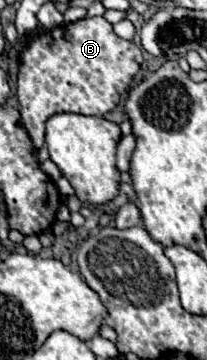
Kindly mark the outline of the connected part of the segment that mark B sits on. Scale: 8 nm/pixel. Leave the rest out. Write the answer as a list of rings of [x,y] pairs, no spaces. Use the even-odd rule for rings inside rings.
[[[102,16],[84,18],[72,24],[62,24],[56,30],[42,34],[40,38],[36,38],[32,44],[24,48],[20,58],[22,60],[20,60],[16,96],[20,102],[22,126],[30,134],[34,148],[40,148],[44,144],[46,120],[54,114],[74,112],[74,114],[84,114],[84,116],[104,116],[106,112],[114,110],[122,94],[130,88],[132,78],[136,76],[142,64],[140,48],[134,42],[116,36],[112,32],[110,22],[106,22]]]

